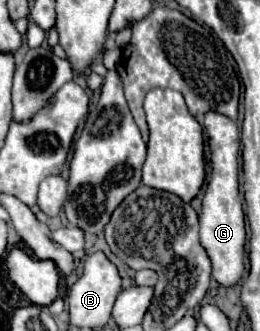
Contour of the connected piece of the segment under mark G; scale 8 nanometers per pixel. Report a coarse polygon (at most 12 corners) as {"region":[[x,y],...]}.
{"region":[[208,111],[210,175],[200,243],[212,277],[244,273],[244,213],[238,191],[240,131]]}

